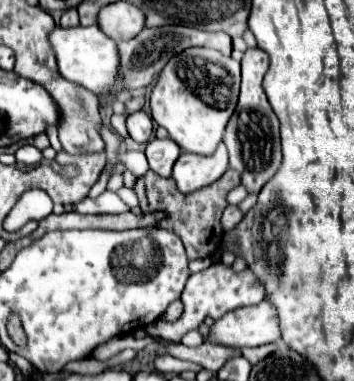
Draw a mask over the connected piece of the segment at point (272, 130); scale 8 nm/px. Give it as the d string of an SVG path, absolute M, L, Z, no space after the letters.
M247 49L241 59L241 93L239 103L229 119L225 129L223 143L229 149L229 167L241 175L241 185L247 187L247 193L259 193L263 185L277 173L281 167L281 143L279 143L279 121L271 111L271 105L261 87L263 75L267 73L269 59L261 49Z

